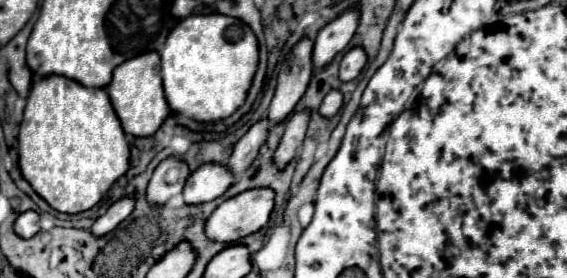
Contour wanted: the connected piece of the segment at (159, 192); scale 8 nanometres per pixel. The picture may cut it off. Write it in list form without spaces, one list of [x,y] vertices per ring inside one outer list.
[[[177,157],[163,159],[157,169],[153,171],[153,177],[147,187],[147,199],[149,203],[163,205],[171,197],[179,195],[185,187],[185,181],[189,177],[189,165]]]

